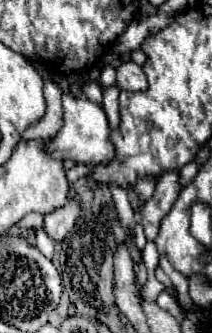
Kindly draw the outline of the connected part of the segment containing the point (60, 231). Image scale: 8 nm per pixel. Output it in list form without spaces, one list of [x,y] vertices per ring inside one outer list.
[[[76,196],[70,200],[68,206],[60,208],[52,214],[46,214],[44,216],[44,232],[48,234],[48,238],[62,240],[74,228],[74,222],[78,222],[80,212],[82,212],[82,204],[80,204],[80,198]]]

